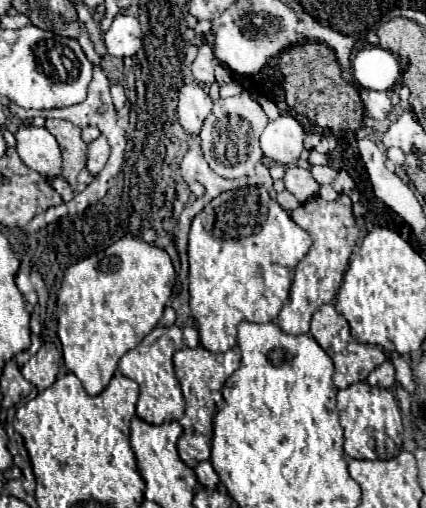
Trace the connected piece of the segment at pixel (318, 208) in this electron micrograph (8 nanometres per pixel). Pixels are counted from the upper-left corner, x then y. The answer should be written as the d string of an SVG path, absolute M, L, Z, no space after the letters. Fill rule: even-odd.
M340 194L340 198L334 202L316 198L314 202L300 204L296 210L290 212L290 216L300 228L304 228L310 234L312 246L310 246L310 252L296 266L296 276L292 280L290 298L282 306L282 310L276 318L276 324L286 334L306 334L310 330L310 318L318 310L318 306L332 302L332 298L336 296L336 292L342 284L344 272L348 268L350 254L352 254L354 246L358 244L360 230L354 222L350 198L344 194Z

